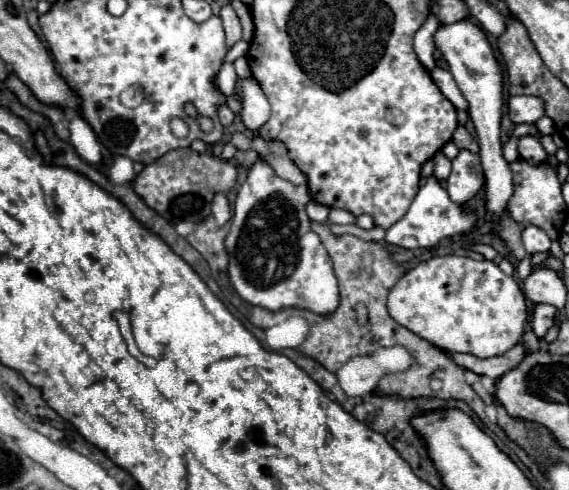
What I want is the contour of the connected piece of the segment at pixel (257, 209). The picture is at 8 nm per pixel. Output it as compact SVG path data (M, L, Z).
M258 159L250 167L246 181L238 189L238 197L234 203L234 217L230 221L232 229L226 239L230 255L228 275L234 289L244 301L266 307L270 311L280 311L284 307L302 307L326 315L328 311L336 309L338 283L336 275L332 275L332 261L328 259L328 251L320 243L320 237L310 229L312 221L306 215L306 205L310 199L312 197L308 187L292 185L290 181L278 177L268 161Z

